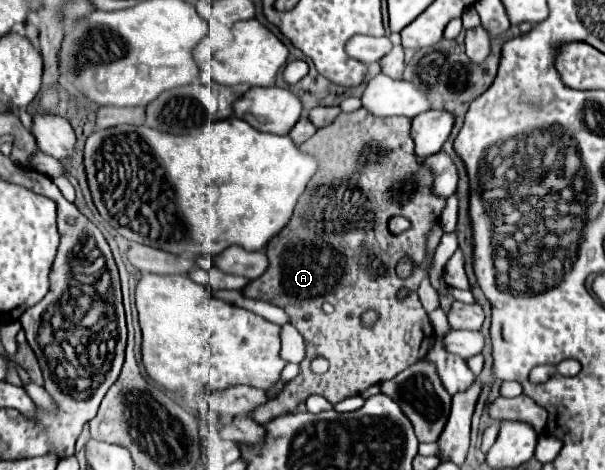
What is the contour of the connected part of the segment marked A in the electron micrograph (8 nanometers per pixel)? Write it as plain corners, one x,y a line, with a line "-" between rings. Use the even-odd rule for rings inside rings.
365,108
351,114
341,112
333,124
319,128
307,142
303,142
301,150
319,160
319,170
307,184
291,222
267,244
267,272
257,280
251,280
243,288
243,294
249,298
269,300
271,304
283,308
307,342
307,358
301,362
301,374
291,380
277,398
269,400
253,414
253,420
259,424
267,424
271,418
289,414
311,394
325,396
331,404
341,402
347,396
361,394
365,388
391,380
407,366
415,364
419,358
427,356
433,346
433,326
429,324
427,312
421,308
417,296
417,288
421,280
429,276
433,262
427,262
425,270
417,268
407,280
401,280
395,274
395,266
405,254
409,254
415,264
425,264
427,236
433,230
433,224
439,222
445,208
445,198
437,198
433,194
433,170
429,172
415,154
411,120
405,116
377,118
-
393,216
405,216
411,220
411,228
401,234
391,234
387,224
-
401,288
409,290
409,296
403,300
399,298
-
323,302
331,302
335,312
323,312
-
367,310
377,312
377,322
373,326
363,322
363,314
-
317,356
329,360
329,370
325,374
315,374
309,366

